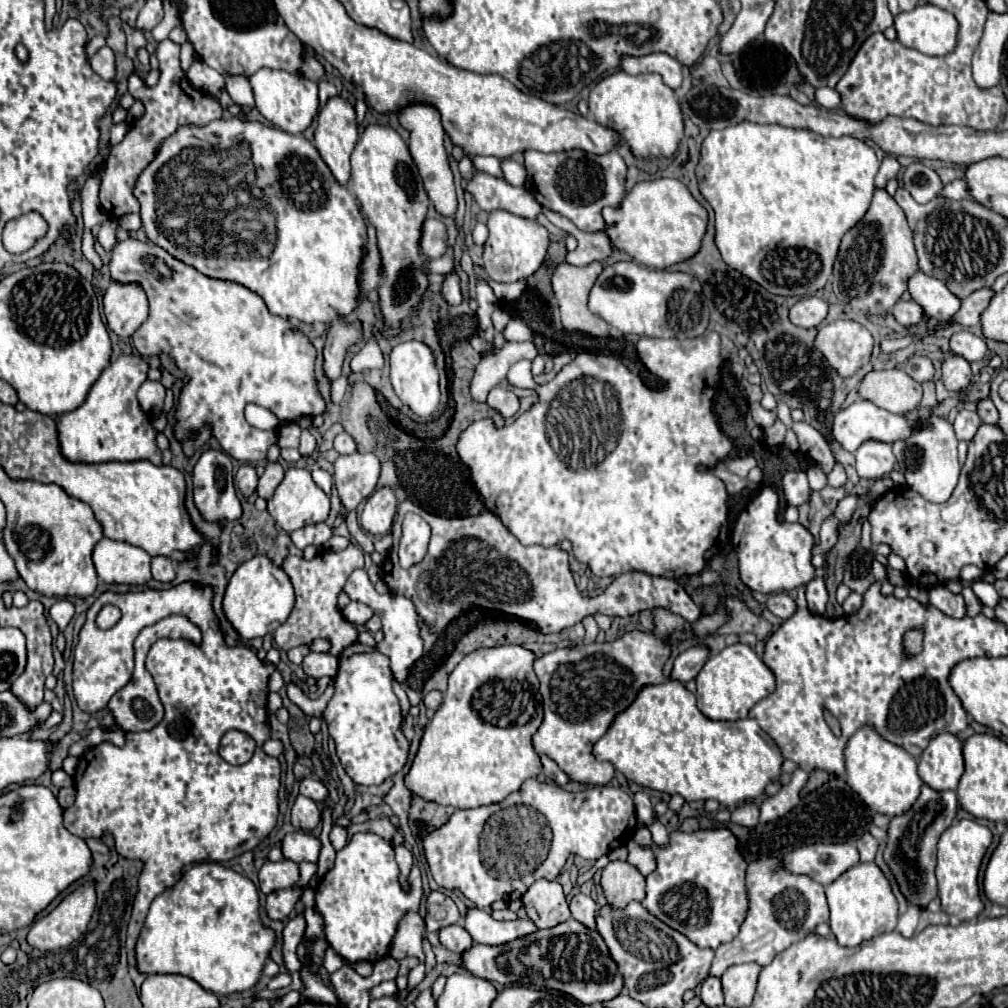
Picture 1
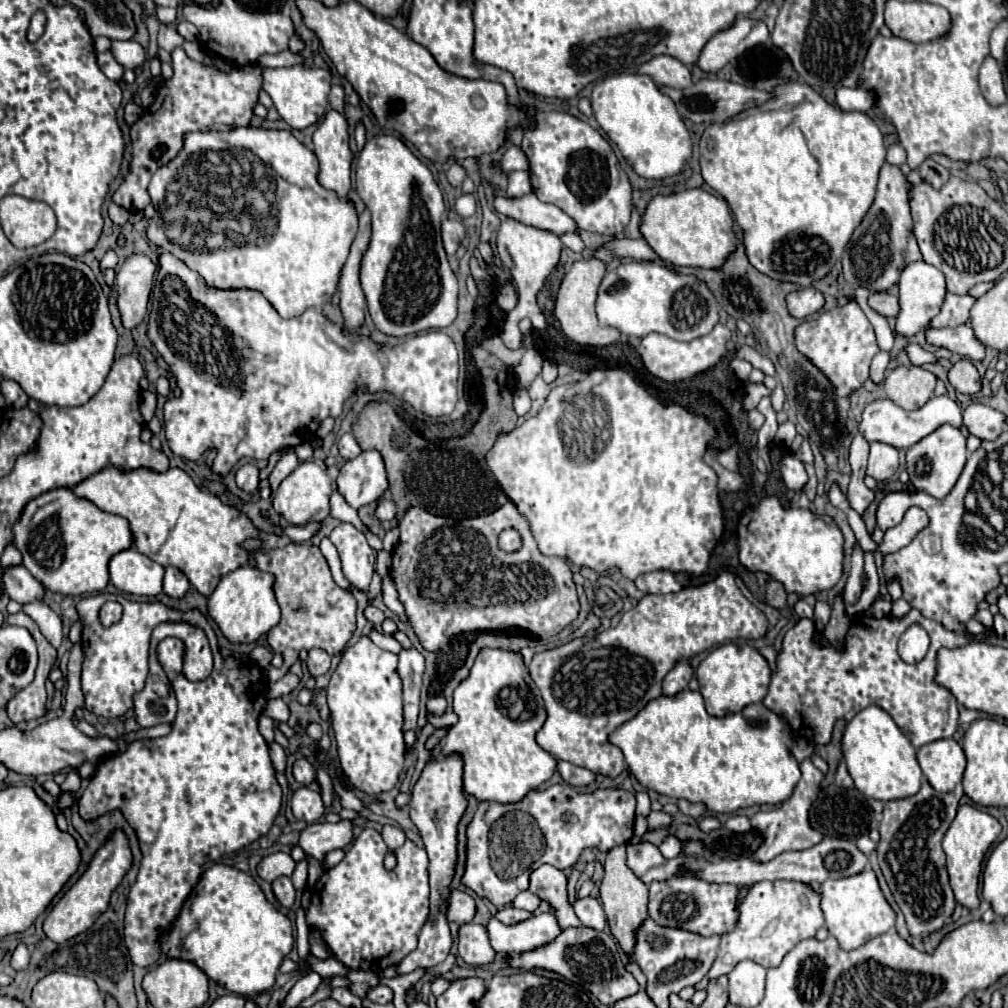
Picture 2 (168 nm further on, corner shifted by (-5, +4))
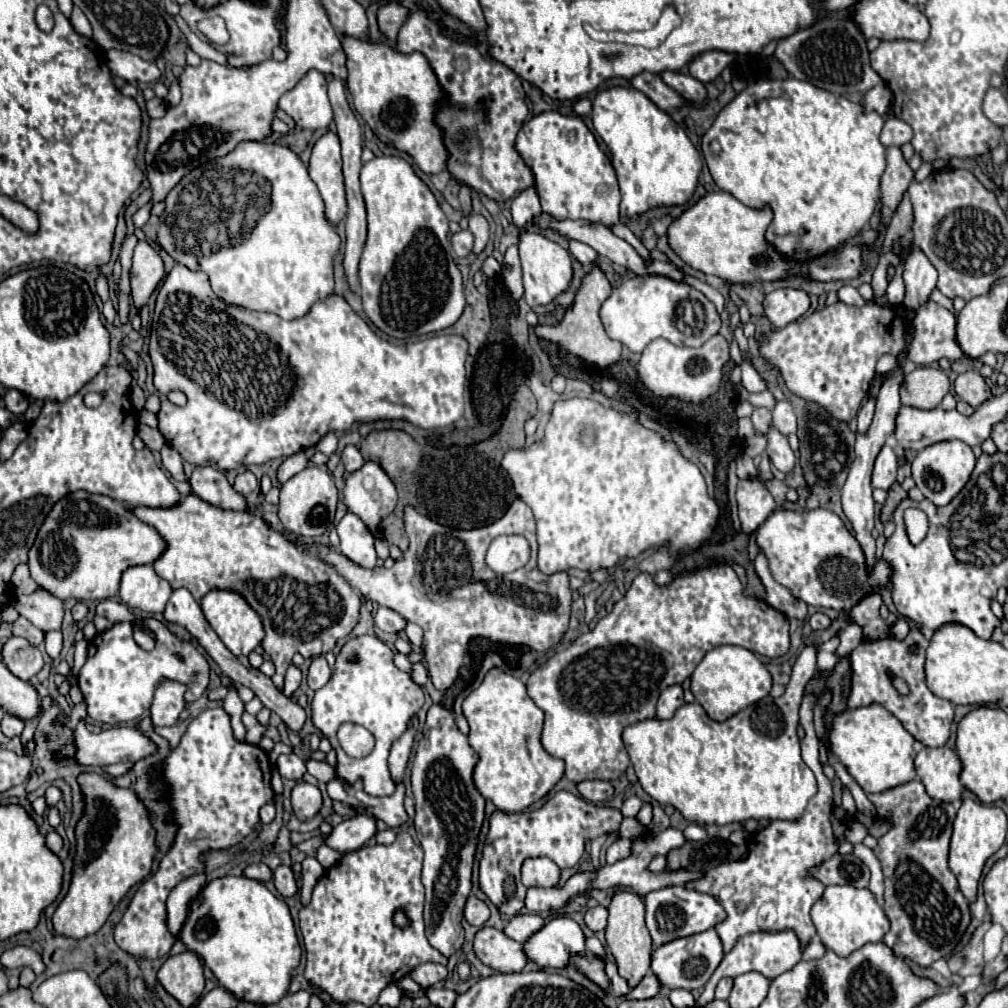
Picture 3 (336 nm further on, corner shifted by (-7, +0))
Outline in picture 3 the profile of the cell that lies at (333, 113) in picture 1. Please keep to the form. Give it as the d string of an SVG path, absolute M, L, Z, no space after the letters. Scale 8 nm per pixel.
M329 131L315 143L309 159L309 177L321 191L327 221L337 225L347 213L347 203L341 173L341 149L335 133Z

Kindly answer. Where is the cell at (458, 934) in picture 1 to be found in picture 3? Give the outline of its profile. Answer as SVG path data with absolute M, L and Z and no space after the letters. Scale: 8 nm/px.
M483 927L475 935L473 943L475 955L499 973L517 973L527 965L527 955L523 953L523 945L511 941L503 931L493 927Z

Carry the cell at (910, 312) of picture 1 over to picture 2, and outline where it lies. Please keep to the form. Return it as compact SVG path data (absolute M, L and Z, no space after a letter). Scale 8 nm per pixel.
M871 293L869 295L869 307L881 313L883 317L897 317L899 313L899 301L891 293Z

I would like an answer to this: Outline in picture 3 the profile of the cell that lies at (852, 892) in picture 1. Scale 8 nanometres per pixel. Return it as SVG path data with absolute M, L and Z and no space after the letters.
M829 885L821 899L811 907L811 921L823 945L839 957L847 957L867 943L877 943L889 931L889 919L877 905L869 889L855 889L851 885Z

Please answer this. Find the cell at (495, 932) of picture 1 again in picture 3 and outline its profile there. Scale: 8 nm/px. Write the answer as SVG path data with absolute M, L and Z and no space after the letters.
M571 917L549 921L523 945L531 961L543 969L563 969L573 955L585 957L585 933Z

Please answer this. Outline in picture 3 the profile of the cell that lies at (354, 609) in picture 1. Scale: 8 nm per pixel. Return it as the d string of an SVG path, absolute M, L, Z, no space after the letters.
M379 607L375 613L375 625L385 633L401 633L405 629L407 621L397 611L387 609L387 607Z

